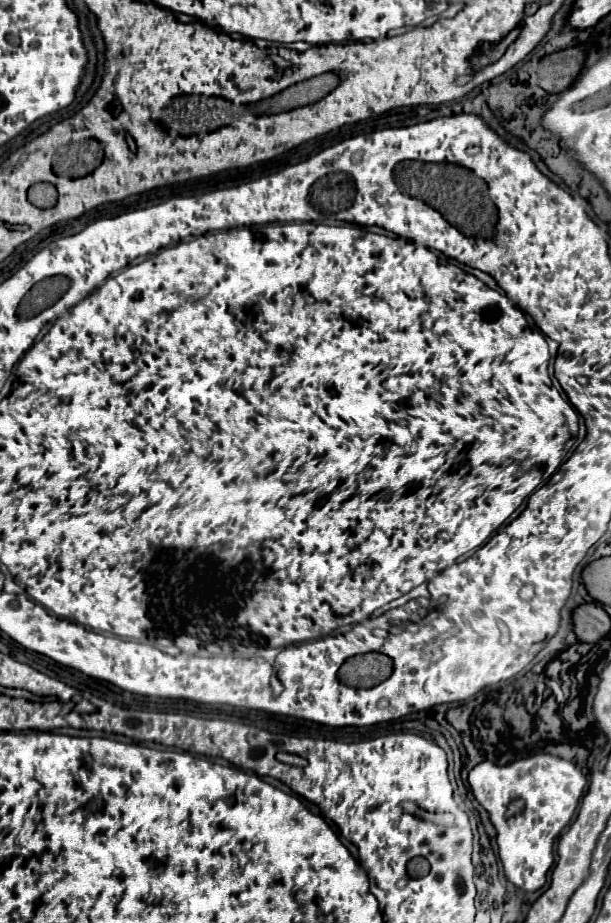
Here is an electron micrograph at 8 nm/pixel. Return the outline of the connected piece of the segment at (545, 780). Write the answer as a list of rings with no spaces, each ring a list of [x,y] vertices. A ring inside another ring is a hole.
[[[538,753],[502,767],[485,759],[470,771],[468,783],[476,801],[490,813],[492,825],[496,827],[498,855],[508,881],[524,891],[540,889],[546,883],[550,865],[554,863],[554,839],[560,835],[564,825],[570,823],[578,807],[578,799],[582,797],[582,789],[588,783],[587,777],[572,761]],[[512,799],[522,799],[526,809],[506,817],[506,807]]]

